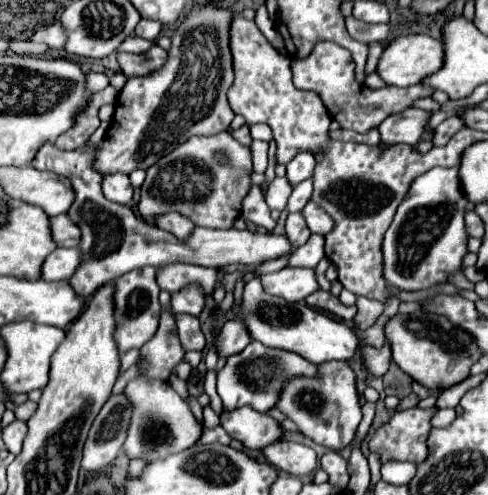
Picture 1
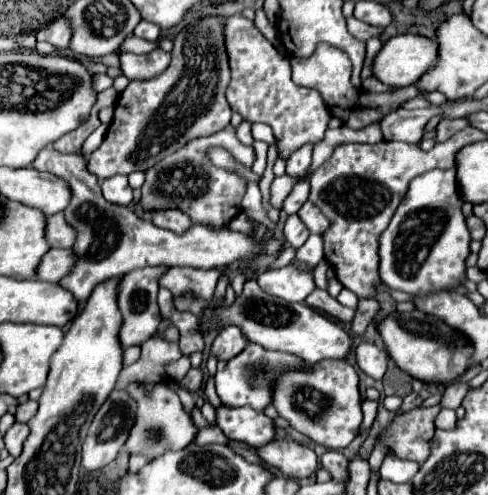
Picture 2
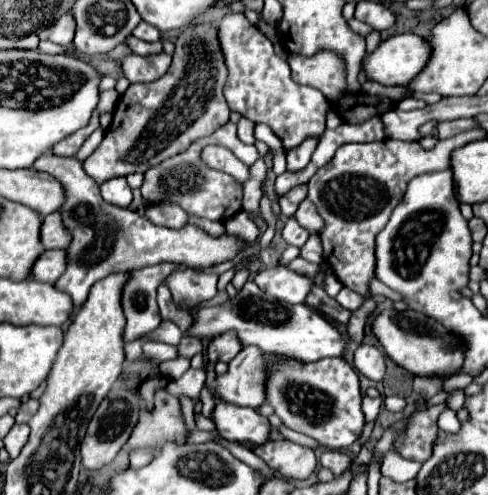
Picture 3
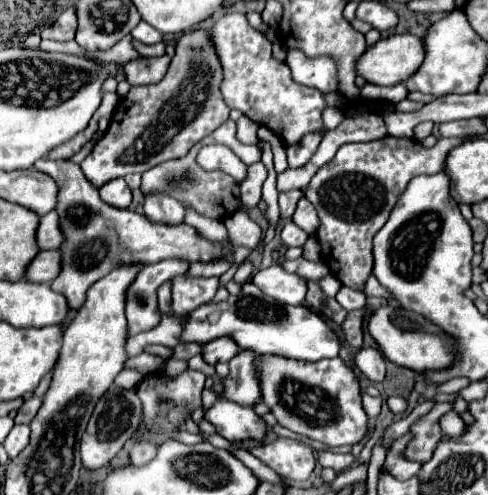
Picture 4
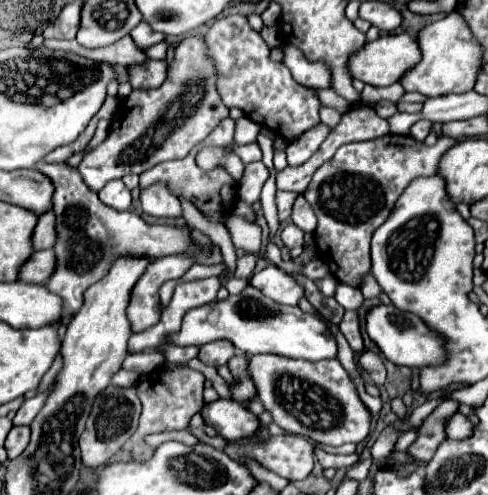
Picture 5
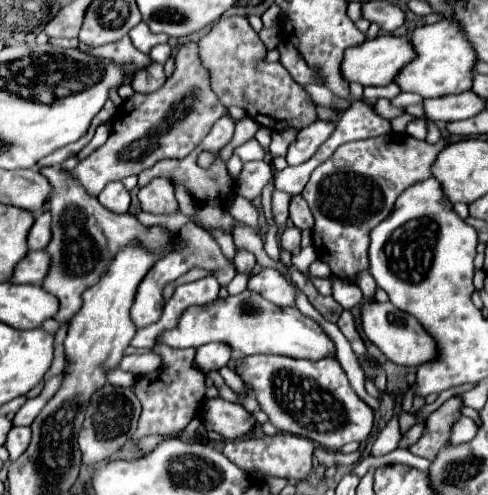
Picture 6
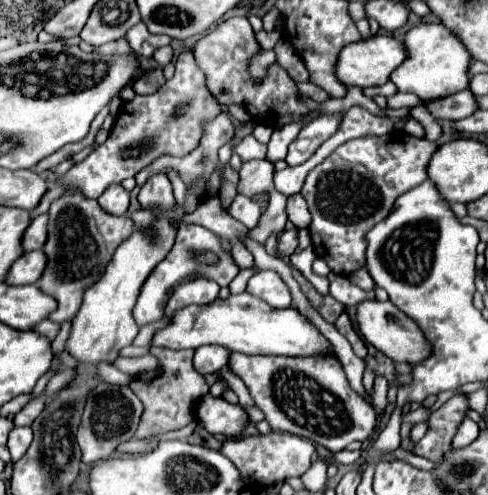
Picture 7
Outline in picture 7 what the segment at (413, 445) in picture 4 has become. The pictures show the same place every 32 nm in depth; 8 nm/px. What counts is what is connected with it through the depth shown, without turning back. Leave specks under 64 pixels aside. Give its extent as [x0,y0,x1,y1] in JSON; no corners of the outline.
[412,394,468,462]

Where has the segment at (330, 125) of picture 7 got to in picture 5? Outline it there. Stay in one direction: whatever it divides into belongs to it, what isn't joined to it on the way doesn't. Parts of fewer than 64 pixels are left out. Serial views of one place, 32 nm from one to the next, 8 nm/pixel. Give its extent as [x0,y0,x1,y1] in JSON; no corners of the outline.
[286,124,330,166]

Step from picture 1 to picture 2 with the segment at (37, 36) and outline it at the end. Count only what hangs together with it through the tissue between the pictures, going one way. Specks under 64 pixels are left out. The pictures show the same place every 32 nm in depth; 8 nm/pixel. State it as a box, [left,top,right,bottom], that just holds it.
[36,18,70,50]

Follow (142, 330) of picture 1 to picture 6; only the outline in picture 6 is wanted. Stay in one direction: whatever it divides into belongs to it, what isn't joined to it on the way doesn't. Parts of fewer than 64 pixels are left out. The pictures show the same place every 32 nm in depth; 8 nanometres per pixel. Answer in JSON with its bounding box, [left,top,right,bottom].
[130,222,236,330]

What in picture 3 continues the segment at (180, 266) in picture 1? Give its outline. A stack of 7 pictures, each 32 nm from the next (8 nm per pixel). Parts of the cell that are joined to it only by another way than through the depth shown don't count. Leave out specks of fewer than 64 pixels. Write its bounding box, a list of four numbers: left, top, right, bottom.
[164,269,218,308]

